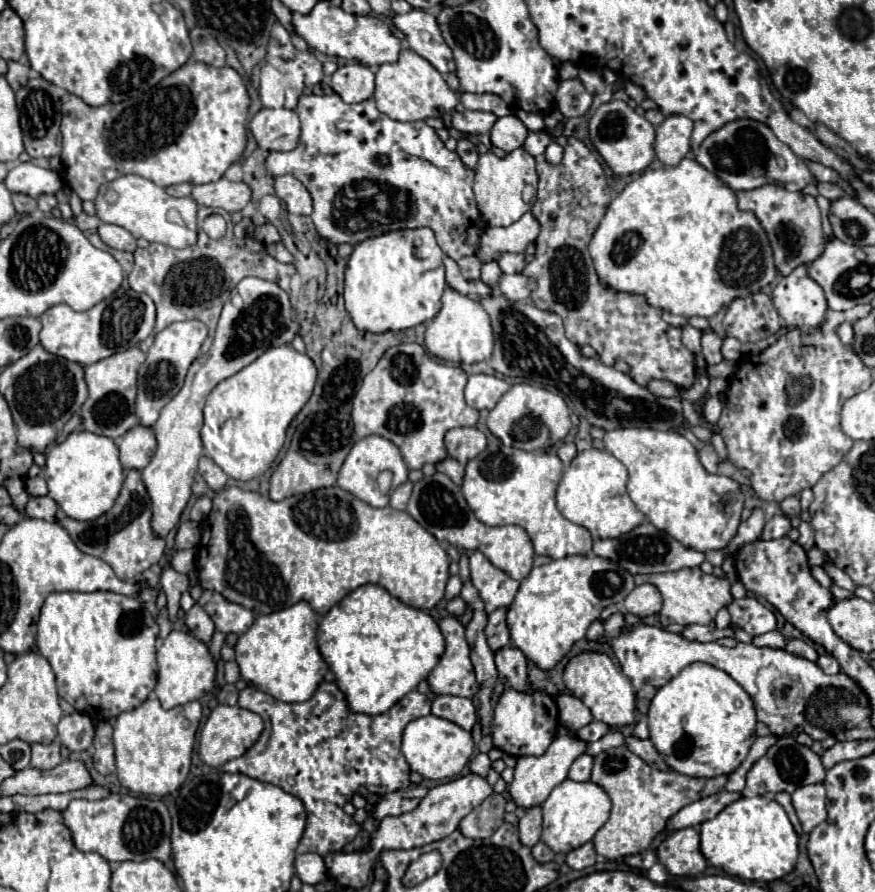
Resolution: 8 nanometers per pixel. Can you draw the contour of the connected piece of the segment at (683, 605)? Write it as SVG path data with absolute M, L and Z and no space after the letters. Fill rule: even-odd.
M700 567L680 569L680 571L674 571L674 573L638 575L636 583L652 583L660 589L660 593L664 597L664 605L662 605L662 611L660 611L660 623L662 625L670 625L670 623L708 625L716 617L716 613L722 607L726 607L728 601L732 601L730 581L724 579L724 577L716 577L716 575L706 575L706 573L702 573Z

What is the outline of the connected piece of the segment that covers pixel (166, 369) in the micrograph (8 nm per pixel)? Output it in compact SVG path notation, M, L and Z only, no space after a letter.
M180 321L168 325L164 331L156 333L152 347L148 349L146 361L138 369L138 397L136 415L144 427L152 427L160 415L160 409L180 391L184 383L188 365L200 355L200 345L208 335L208 327L202 321Z

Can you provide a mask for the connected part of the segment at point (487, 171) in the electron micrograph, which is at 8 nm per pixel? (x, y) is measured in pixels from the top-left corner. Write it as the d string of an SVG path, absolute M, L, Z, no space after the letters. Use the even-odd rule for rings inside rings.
M522 147L514 149L506 157L496 157L494 153L480 155L478 165L476 165L474 195L476 195L476 203L478 203L478 209L482 213L482 219L490 227L512 225L526 211L530 211L530 205L522 201L522 189L524 189L524 185L531 184L537 186L537 183L536 159L530 153L526 153Z

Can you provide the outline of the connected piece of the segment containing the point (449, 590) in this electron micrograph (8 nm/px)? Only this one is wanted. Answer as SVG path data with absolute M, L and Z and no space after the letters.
M452 575L448 579L448 585L446 585L446 599L454 599L460 595L460 589L462 589L462 581L458 575Z

